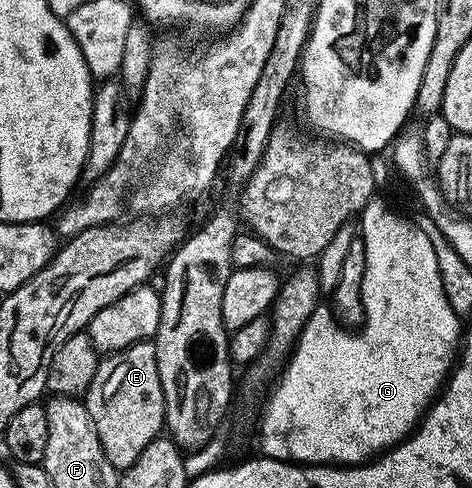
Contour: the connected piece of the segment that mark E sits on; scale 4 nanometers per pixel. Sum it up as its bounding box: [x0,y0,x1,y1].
[83,341,166,472]

